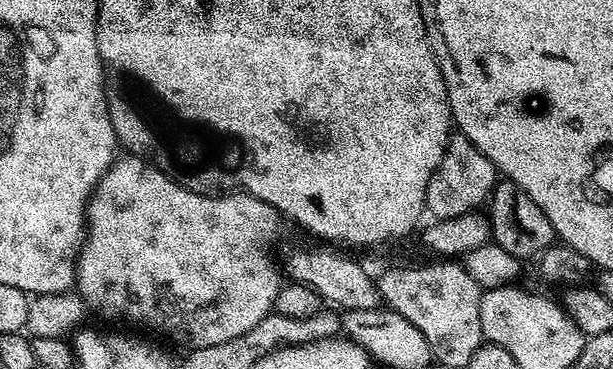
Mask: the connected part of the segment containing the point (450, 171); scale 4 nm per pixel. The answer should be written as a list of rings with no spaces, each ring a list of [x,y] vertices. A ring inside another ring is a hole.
[[[461,132],[455,133],[446,146],[436,172],[428,180],[426,210],[434,213],[435,219],[467,214],[470,210],[478,210],[487,205],[495,185],[496,171],[488,156],[484,156],[484,152],[473,146]]]

